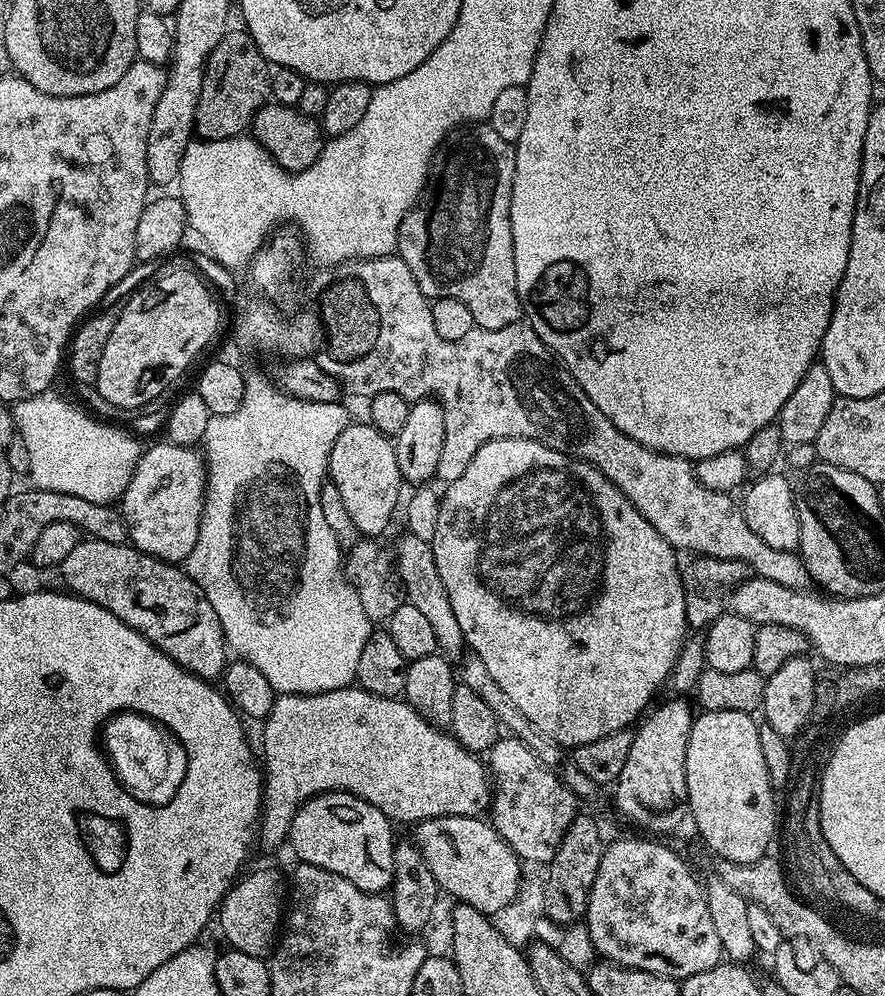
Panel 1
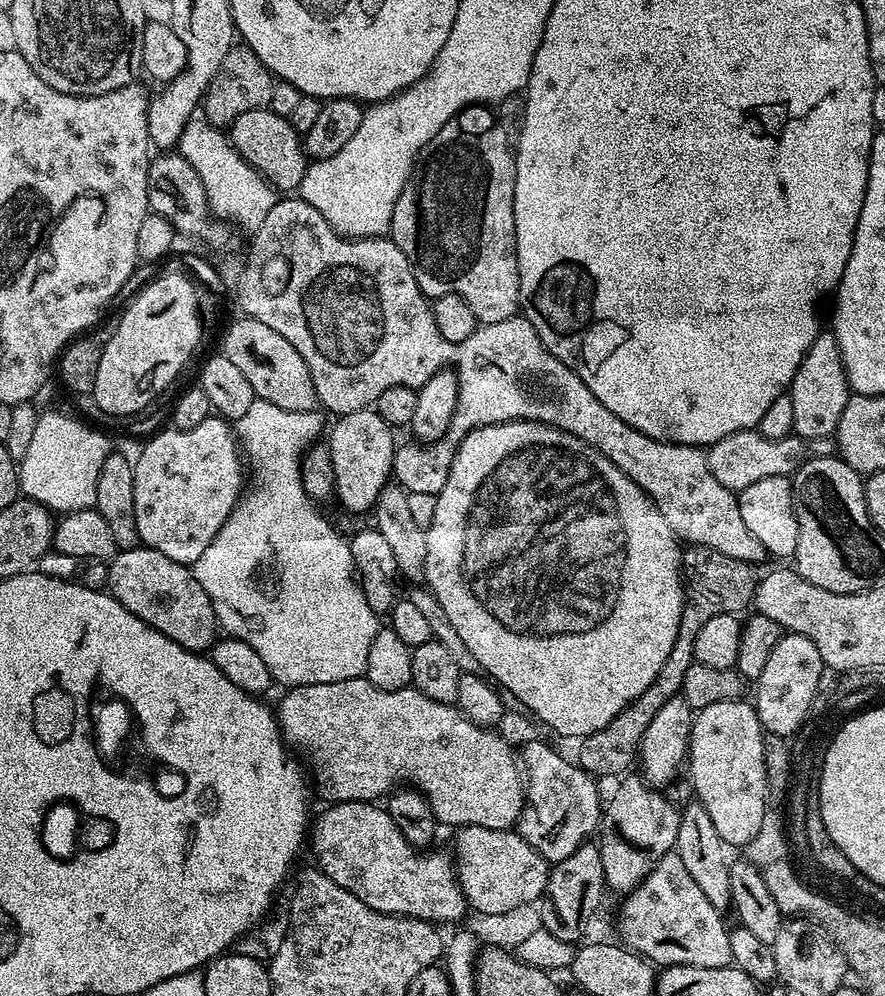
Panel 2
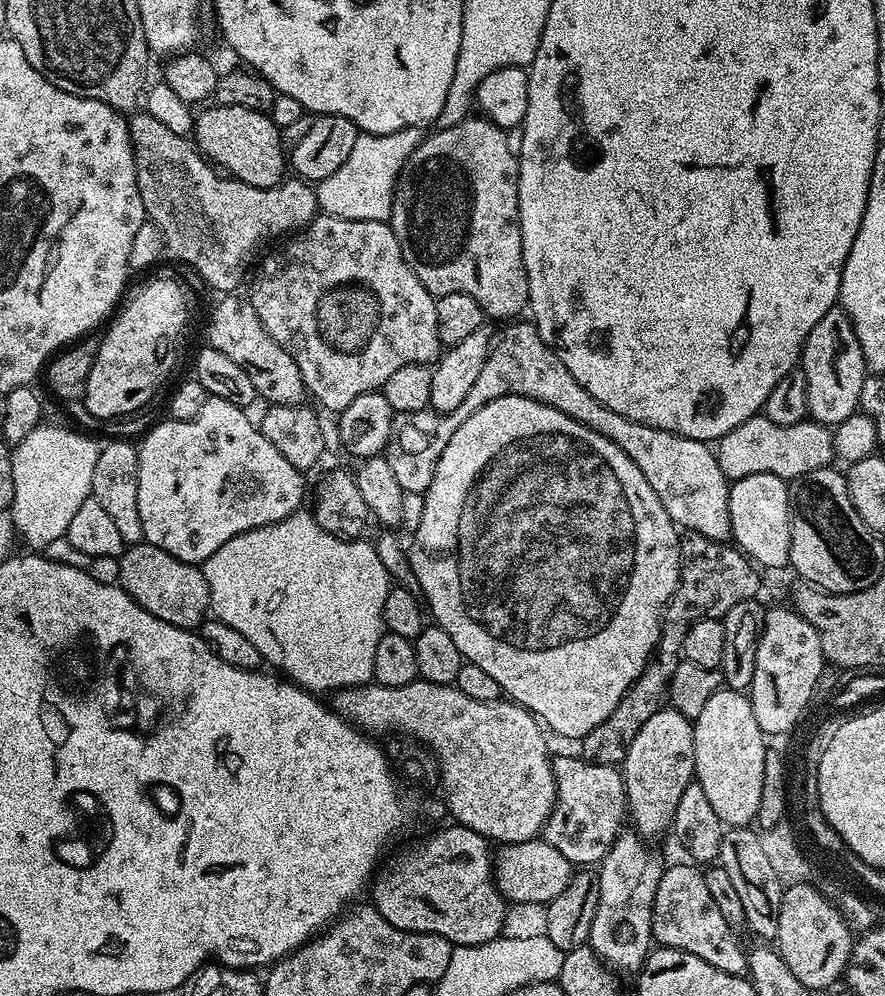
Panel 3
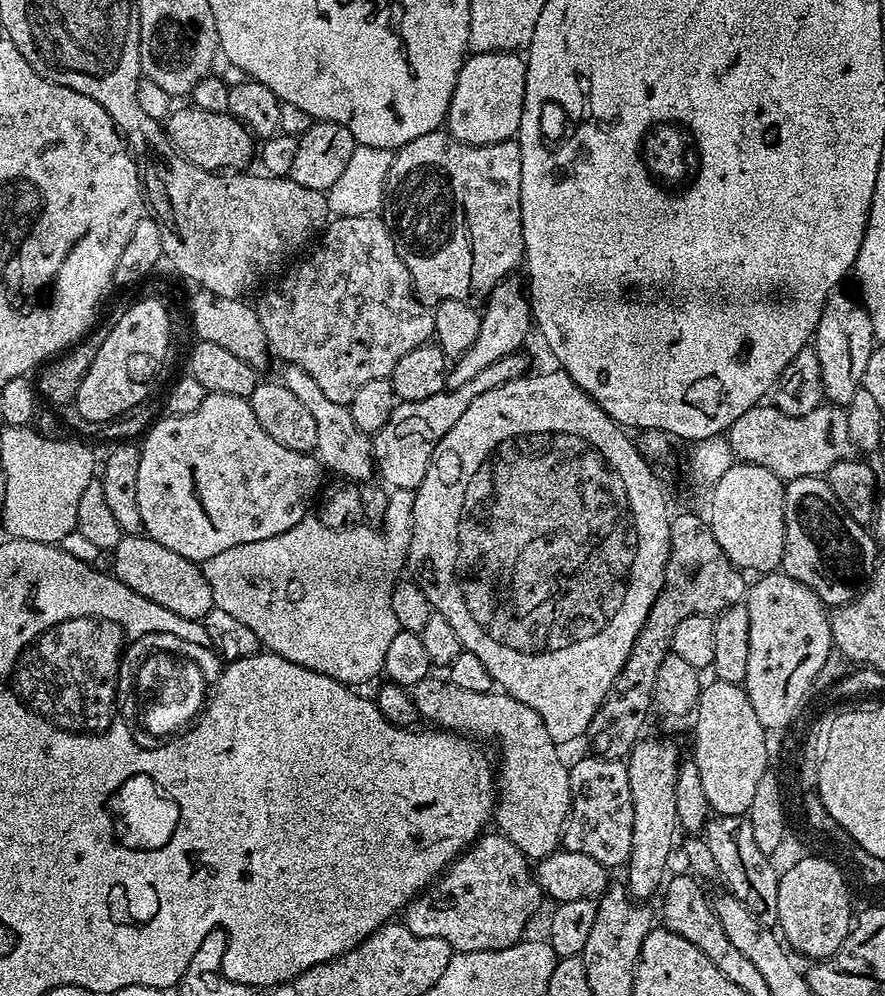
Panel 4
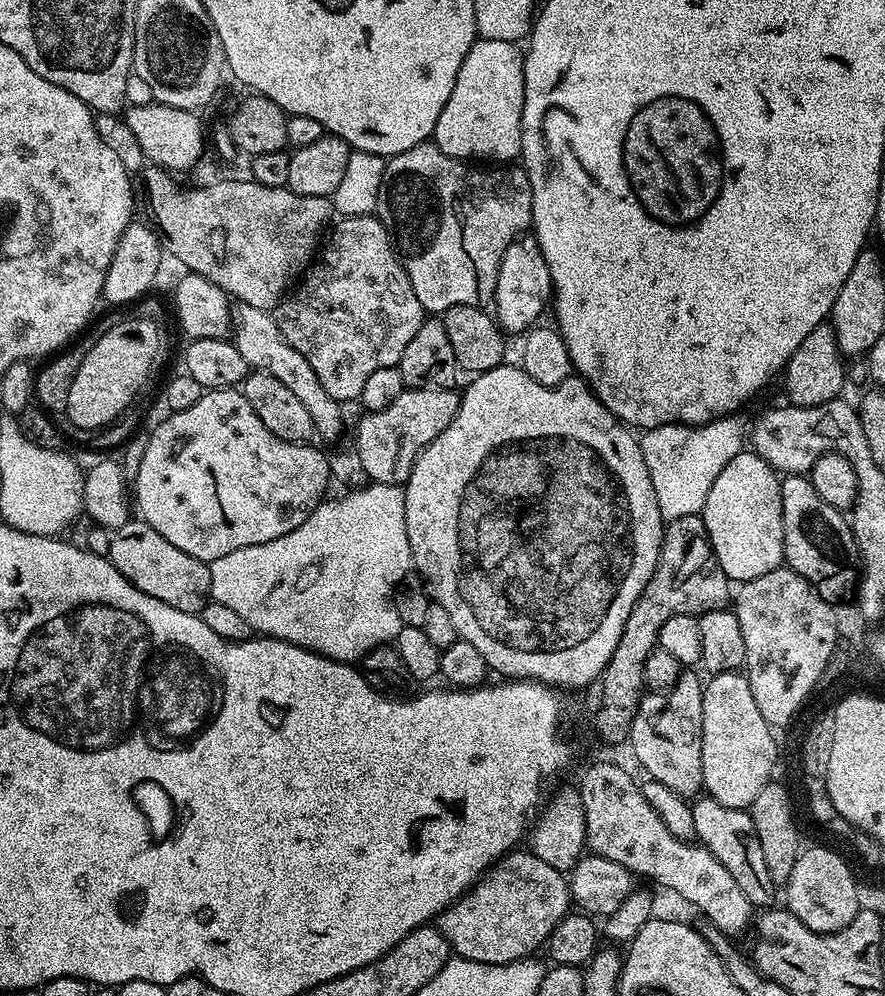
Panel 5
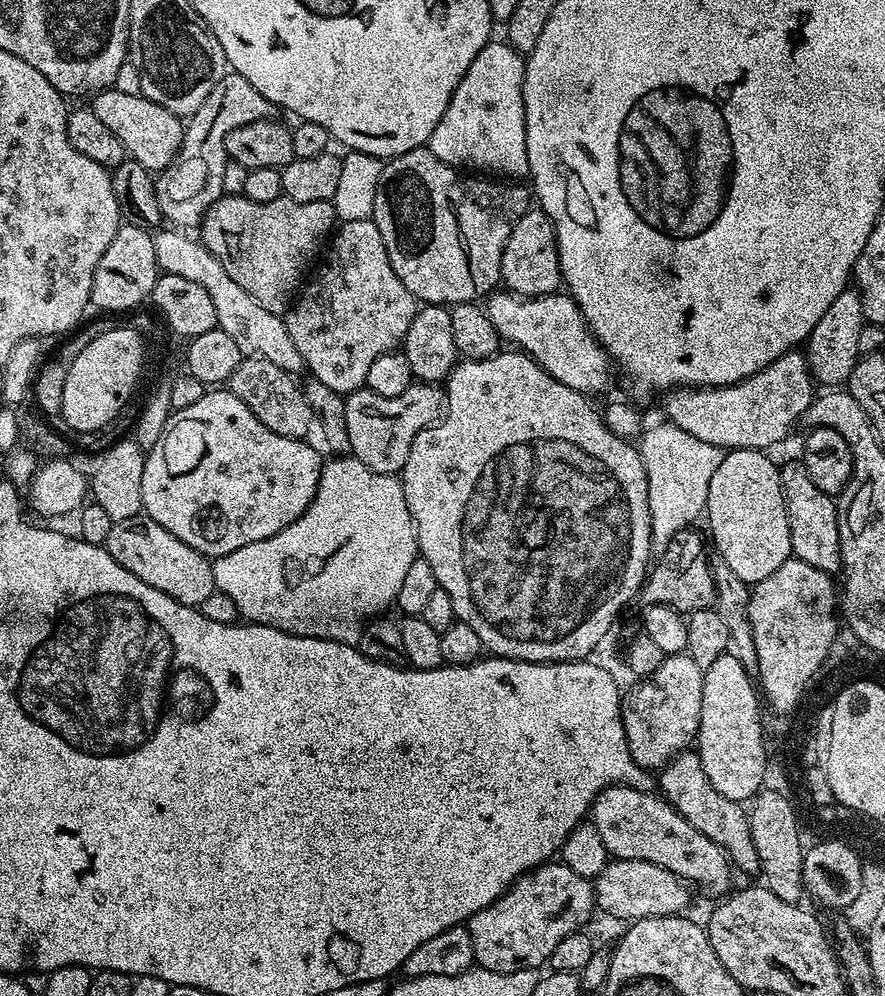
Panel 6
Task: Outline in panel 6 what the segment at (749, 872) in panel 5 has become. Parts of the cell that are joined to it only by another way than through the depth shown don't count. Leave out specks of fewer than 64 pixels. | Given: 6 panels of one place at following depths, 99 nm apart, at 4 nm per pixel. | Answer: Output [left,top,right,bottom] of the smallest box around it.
[658,751,759,873]

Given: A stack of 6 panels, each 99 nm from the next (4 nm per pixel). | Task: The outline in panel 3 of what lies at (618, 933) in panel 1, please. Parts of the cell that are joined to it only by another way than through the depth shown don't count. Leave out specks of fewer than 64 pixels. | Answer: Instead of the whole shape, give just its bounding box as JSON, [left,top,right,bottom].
[652,863,748,977]

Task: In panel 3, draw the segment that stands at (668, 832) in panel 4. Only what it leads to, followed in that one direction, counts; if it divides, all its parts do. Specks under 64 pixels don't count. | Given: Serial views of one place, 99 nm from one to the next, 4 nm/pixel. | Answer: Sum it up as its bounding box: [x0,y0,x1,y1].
[622,706,696,837]

